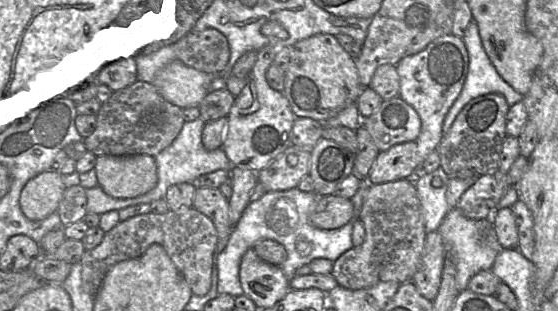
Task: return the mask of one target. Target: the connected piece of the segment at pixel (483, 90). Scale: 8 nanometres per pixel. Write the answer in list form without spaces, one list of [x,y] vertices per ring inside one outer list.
[[[472,20],[462,38],[466,46],[469,63],[462,90],[448,110],[442,126],[442,134],[448,132],[461,109],[472,99],[497,93],[504,96],[509,107],[522,101],[523,97],[508,85],[497,73],[488,58],[479,35],[478,25]]]

